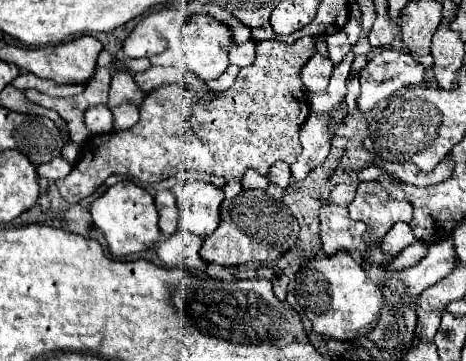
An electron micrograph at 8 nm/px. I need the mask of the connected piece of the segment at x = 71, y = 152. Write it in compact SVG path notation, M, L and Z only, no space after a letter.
M66 143L64 145L64 149L62 149L62 157L70 163L70 165L74 165L76 161L78 161L78 155L80 155L80 147L76 145L76 143Z

